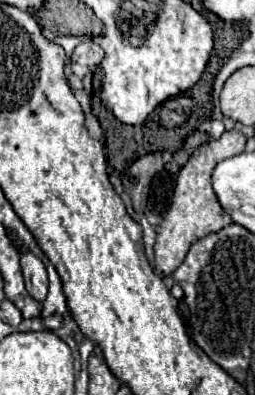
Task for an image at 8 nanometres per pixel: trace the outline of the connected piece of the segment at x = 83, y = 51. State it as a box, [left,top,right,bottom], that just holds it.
[71,40,105,68]

